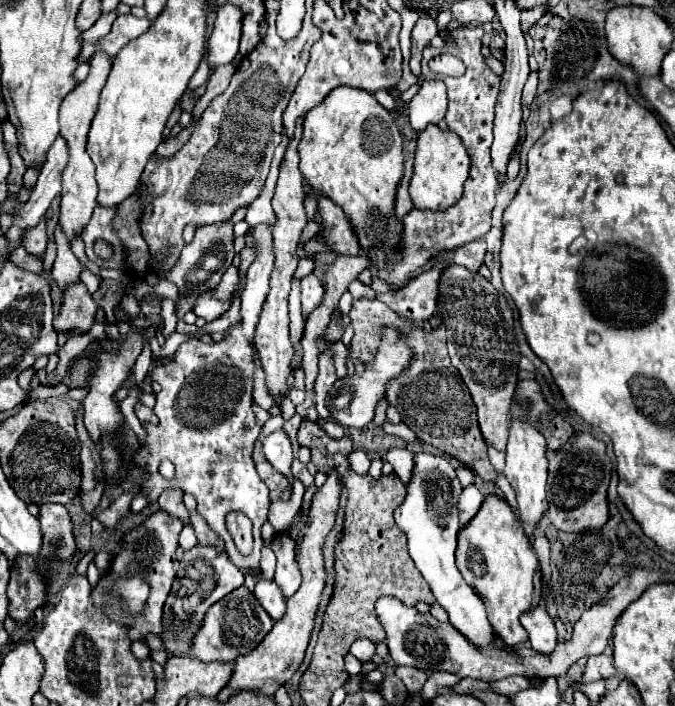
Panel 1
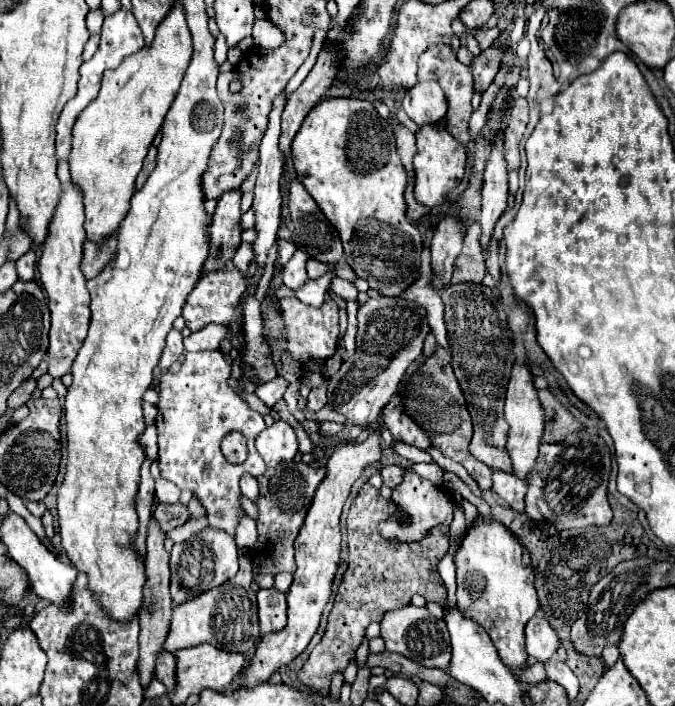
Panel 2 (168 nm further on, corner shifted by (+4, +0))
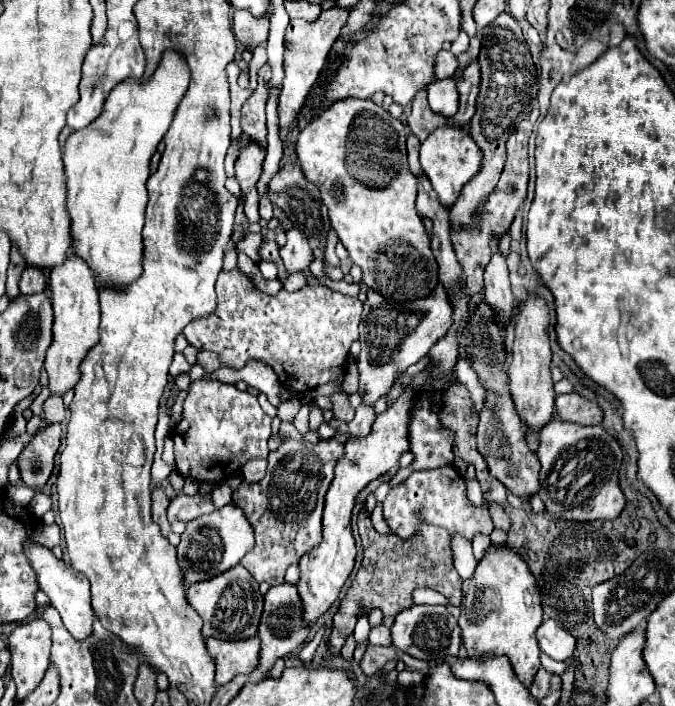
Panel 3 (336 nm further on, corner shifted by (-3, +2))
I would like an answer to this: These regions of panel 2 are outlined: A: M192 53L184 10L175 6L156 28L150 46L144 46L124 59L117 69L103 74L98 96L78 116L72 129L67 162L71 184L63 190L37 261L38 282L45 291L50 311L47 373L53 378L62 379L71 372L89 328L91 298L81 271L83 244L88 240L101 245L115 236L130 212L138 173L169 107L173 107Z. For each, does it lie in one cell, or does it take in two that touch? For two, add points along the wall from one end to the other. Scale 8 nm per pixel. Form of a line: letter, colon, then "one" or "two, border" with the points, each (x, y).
A: two, border (70, 184), (73, 184), (81, 193), (85, 239)

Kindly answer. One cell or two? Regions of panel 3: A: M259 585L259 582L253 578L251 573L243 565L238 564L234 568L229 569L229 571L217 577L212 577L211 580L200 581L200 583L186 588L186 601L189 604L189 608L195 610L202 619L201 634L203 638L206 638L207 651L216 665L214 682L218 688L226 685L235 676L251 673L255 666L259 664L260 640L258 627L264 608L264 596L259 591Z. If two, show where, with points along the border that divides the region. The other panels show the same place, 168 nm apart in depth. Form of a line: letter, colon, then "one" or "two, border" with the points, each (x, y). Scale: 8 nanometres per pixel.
A: two, border (257, 636), (251, 636), (243, 640), (206, 638)

